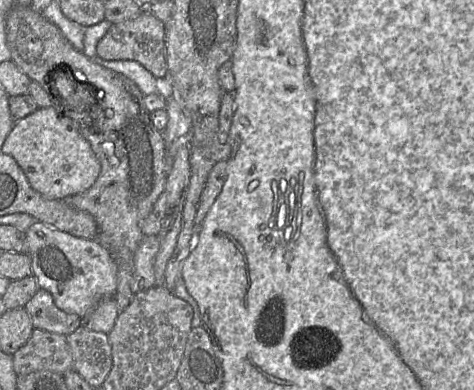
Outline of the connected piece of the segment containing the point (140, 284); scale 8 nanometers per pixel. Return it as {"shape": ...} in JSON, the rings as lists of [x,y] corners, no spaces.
{"shape":[[[144,235],[134,254],[134,272],[131,279],[133,294],[155,286],[154,262],[159,248],[157,236]]]}

